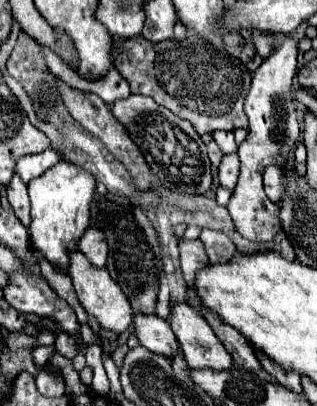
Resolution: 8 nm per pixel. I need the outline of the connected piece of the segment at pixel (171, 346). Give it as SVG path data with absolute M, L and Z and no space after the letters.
M137 312L133 316L133 324L135 324L135 334L141 342L141 346L145 346L147 350L155 352L155 354L163 354L163 356L175 356L177 354L177 338L169 326L167 320L155 316L155 314L143 314Z

